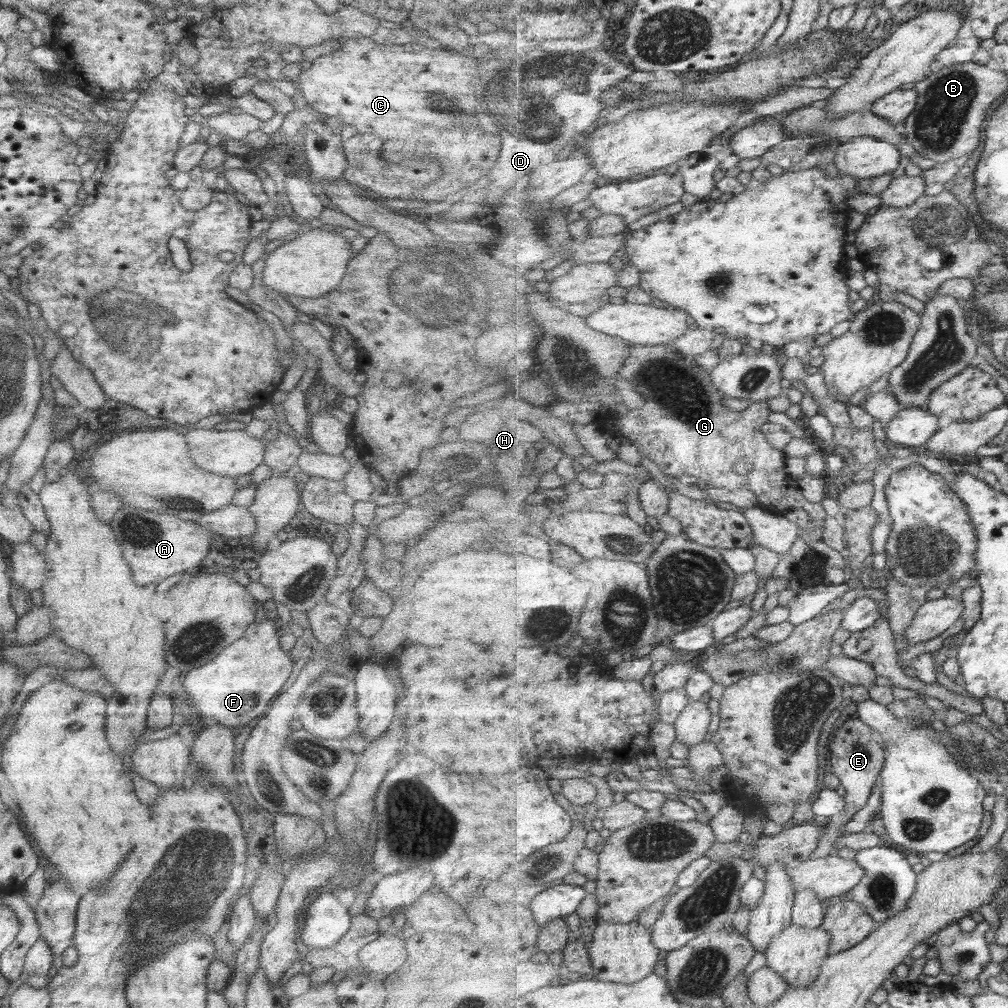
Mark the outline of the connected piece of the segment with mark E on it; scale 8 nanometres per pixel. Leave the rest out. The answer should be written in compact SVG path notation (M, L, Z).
M858 717L847 720L839 730L831 736L828 742L831 752L830 762L834 769L834 774L841 780L843 789L846 794L846 807L841 813L835 817L829 817L829 823L825 825L825 830L820 838L820 844L809 860L817 860L827 856L837 855L837 842L845 836L842 828L859 812L867 806L871 799L874 788L877 784L877 778L884 771L883 764L885 760L885 752L883 752L883 744L877 738L876 733L871 726L867 725Z

